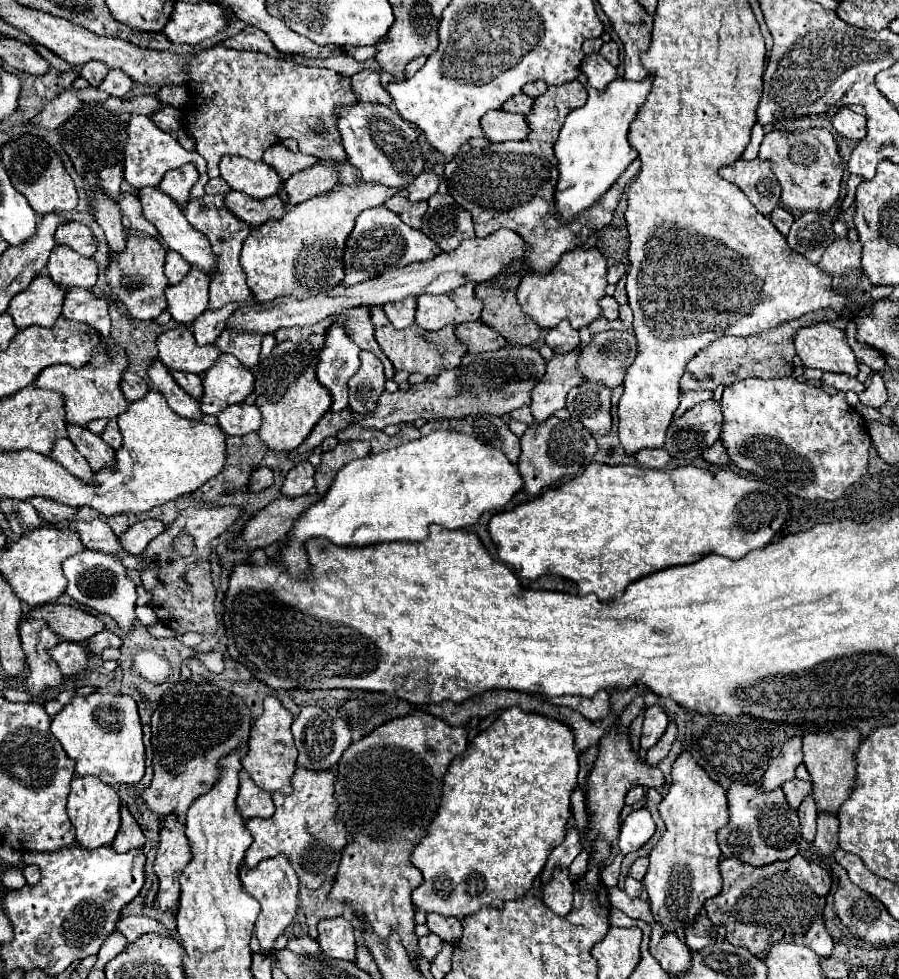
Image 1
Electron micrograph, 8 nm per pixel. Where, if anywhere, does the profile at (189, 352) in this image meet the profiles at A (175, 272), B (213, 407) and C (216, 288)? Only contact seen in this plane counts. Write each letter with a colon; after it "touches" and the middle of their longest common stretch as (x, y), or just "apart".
A: apart
B: touches (212, 365)
C: apart

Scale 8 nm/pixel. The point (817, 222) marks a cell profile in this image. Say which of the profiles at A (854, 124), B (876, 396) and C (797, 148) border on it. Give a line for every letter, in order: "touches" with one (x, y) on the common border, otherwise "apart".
A: apart
B: apart
C: touches (812, 210)

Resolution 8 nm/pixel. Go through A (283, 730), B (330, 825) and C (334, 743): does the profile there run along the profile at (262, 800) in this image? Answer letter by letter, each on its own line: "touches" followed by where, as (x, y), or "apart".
A: touches (254, 782)
B: touches (265, 817)
C: apart

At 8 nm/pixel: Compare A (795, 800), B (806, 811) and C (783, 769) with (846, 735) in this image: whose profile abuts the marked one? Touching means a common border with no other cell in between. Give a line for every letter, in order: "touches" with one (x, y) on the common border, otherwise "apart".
A: touches (811, 786)
B: touches (814, 803)
C: touches (802, 751)

